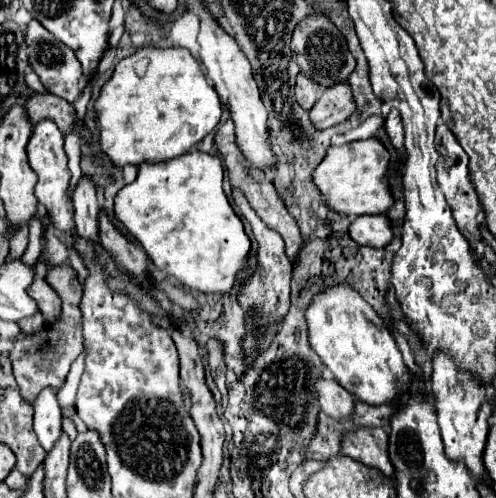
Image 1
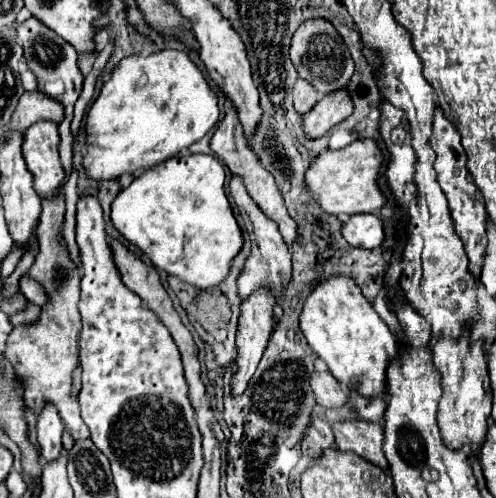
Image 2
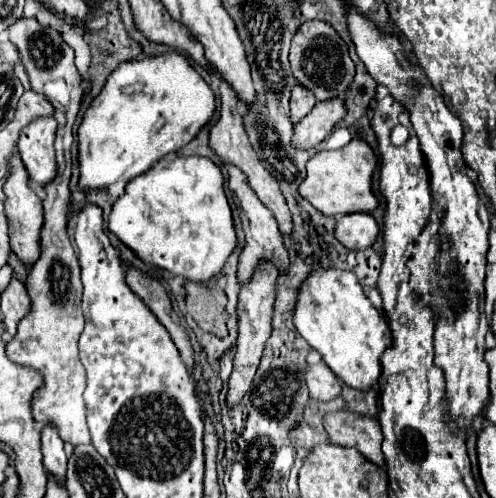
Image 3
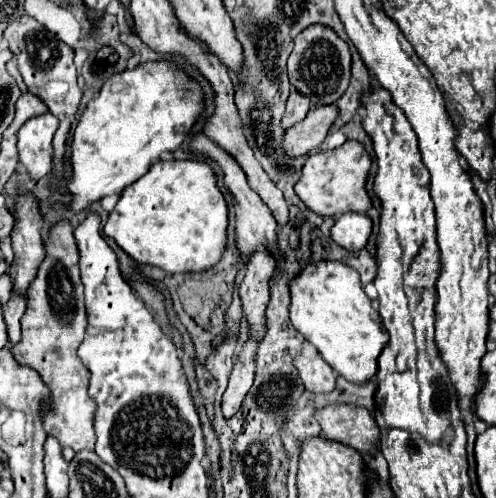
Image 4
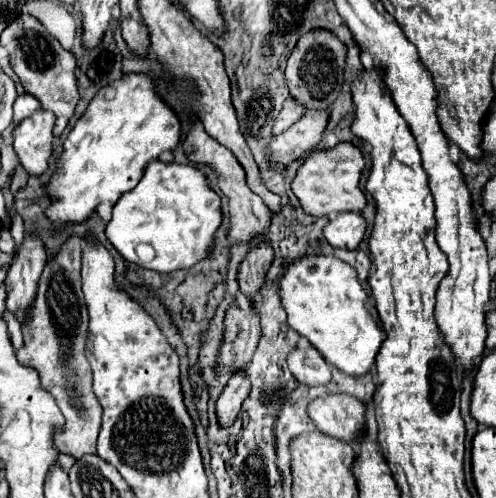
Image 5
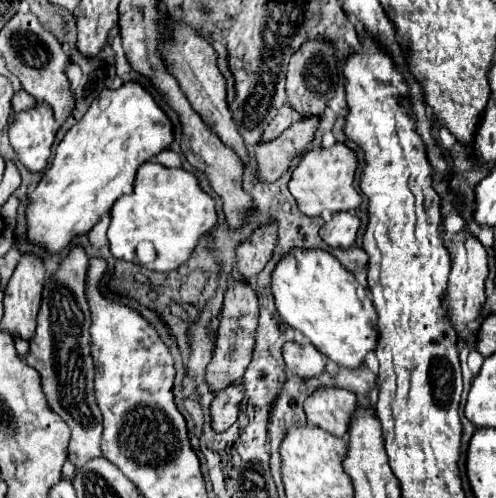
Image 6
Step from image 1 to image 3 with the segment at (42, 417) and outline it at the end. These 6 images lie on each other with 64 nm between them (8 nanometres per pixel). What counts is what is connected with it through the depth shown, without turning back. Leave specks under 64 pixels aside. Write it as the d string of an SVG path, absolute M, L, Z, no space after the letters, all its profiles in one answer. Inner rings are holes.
M46 424L40 428L40 442L42 442L42 454L44 454L44 468L58 478L64 478L66 474L66 454L62 438L58 436L56 426Z

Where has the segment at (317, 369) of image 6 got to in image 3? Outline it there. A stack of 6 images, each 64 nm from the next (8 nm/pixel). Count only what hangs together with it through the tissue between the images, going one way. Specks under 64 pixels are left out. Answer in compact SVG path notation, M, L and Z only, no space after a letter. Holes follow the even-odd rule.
M326 364L308 366L306 384L310 388L310 398L314 398L314 400L330 402L332 398L336 398L342 392L342 384L338 382L334 372Z

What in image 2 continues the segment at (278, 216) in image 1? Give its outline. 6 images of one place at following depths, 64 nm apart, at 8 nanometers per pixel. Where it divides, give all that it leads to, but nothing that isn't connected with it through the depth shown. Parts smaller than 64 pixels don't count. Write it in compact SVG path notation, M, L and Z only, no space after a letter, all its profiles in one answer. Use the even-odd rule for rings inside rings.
M226 102L226 116L224 116L224 120L216 126L216 132L214 132L214 136L212 136L212 144L210 144L210 146L212 146L212 150L216 152L216 156L230 168L232 176L242 178L242 182L244 182L248 194L252 196L252 200L260 206L260 210L262 210L272 222L278 224L284 242L286 242L288 246L292 246L292 244L298 240L298 226L296 226L296 222L290 218L290 214L288 214L288 210L286 210L286 206L284 206L284 200L282 200L282 196L280 196L280 192L278 192L278 188L276 188L276 182L274 182L272 176L268 174L268 170L258 162L258 156L252 152L252 148L246 144L244 134L240 132L240 122L236 120L236 112L232 112L232 104L228 104L228 102Z

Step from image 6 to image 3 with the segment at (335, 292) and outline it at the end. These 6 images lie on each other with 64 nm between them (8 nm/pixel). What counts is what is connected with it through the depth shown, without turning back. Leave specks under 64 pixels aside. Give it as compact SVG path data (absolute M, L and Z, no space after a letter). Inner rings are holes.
M316 270L300 288L294 326L346 386L356 390L378 386L382 374L380 360L392 344L392 332L384 316L364 296L356 274L346 270Z

